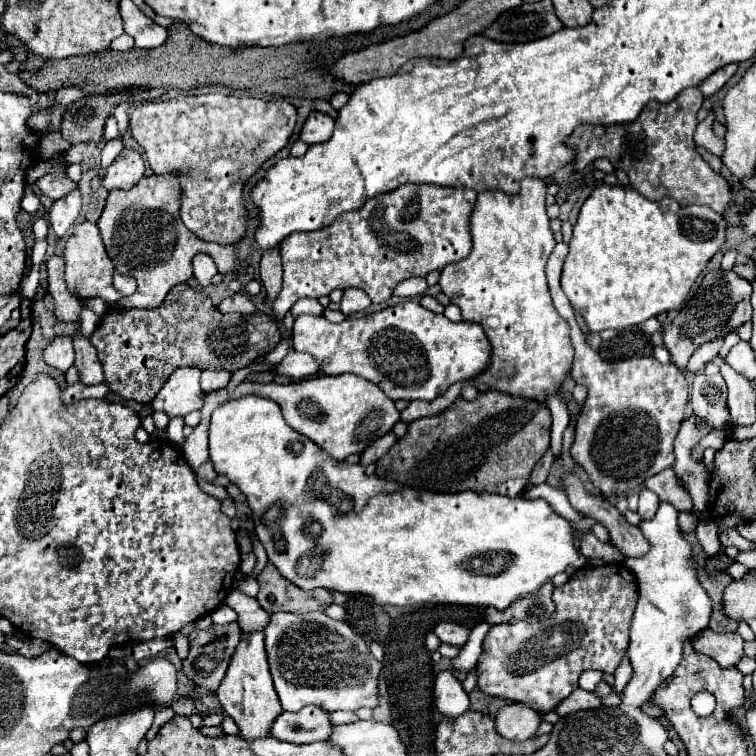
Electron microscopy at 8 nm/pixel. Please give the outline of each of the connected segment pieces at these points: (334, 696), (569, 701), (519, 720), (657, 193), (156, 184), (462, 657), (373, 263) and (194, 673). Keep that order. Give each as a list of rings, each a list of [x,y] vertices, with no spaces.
[[[323,611],[311,613],[271,613],[265,627],[265,647],[275,691],[283,711],[299,711],[307,705],[323,707],[325,711],[355,711],[359,707],[377,705],[377,675],[381,663],[371,655],[365,639],[357,635],[345,621],[335,621]]]
[[[575,689],[567,699],[563,699],[559,705],[557,705],[557,713],[561,717],[569,715],[569,713],[575,713],[575,711],[583,711],[583,709],[597,709],[601,707],[601,701],[595,697],[595,693],[591,691],[585,691],[585,689]]]
[[[513,703],[513,705],[505,705],[497,713],[495,723],[499,735],[513,741],[525,741],[535,735],[541,723],[541,715],[537,711],[531,711],[531,707],[523,703]]]
[[[693,87],[693,89],[683,91],[683,95],[679,95],[679,99],[665,103],[663,107],[659,107],[659,103],[649,103],[643,109],[643,115],[639,115],[639,119],[635,119],[635,123],[627,123],[627,127],[579,125],[575,129],[575,133],[567,139],[567,145],[577,151],[575,169],[583,169],[591,161],[595,161],[599,157],[607,157],[613,163],[613,167],[623,169],[627,173],[631,187],[635,191],[639,191],[641,195],[645,195],[647,199],[669,197],[669,199],[675,199],[683,207],[685,205],[709,205],[713,211],[721,213],[731,203],[731,189],[729,189],[725,177],[721,173],[713,171],[701,159],[701,155],[695,151],[695,143],[693,143],[693,133],[697,127],[697,111],[701,109],[701,101],[703,101],[701,91],[697,87]]]
[[[145,175],[129,191],[109,191],[101,219],[97,221],[105,249],[115,263],[117,273],[127,273],[137,279],[137,291],[131,297],[115,301],[113,309],[155,309],[163,303],[173,285],[185,283],[193,277],[191,259],[205,251],[217,263],[219,273],[235,269],[231,245],[217,245],[199,241],[181,221],[179,215],[181,189],[179,175]]]
[[[479,623],[475,629],[471,629],[469,633],[469,639],[467,639],[467,645],[461,649],[459,657],[453,659],[453,669],[455,671],[471,671],[471,667],[477,663],[479,655],[481,655],[481,645],[483,645],[483,639],[489,631],[489,625],[487,623]]]
[[[399,187],[385,199],[371,199],[359,211],[343,215],[339,223],[325,227],[323,231],[293,232],[281,243],[283,261],[283,289],[273,301],[273,315],[277,321],[285,319],[285,313],[297,299],[329,295],[333,289],[359,287],[373,303],[381,303],[391,297],[393,287],[409,277],[423,277],[429,271],[443,269],[449,263],[465,259],[471,249],[471,213],[477,201],[475,191],[451,191],[445,187]]]
[[[237,621],[227,625],[213,625],[209,631],[193,631],[189,637],[189,655],[183,659],[181,673],[193,687],[205,687],[207,691],[215,691],[227,671],[227,663],[235,651],[235,643],[241,635],[241,627]]]

